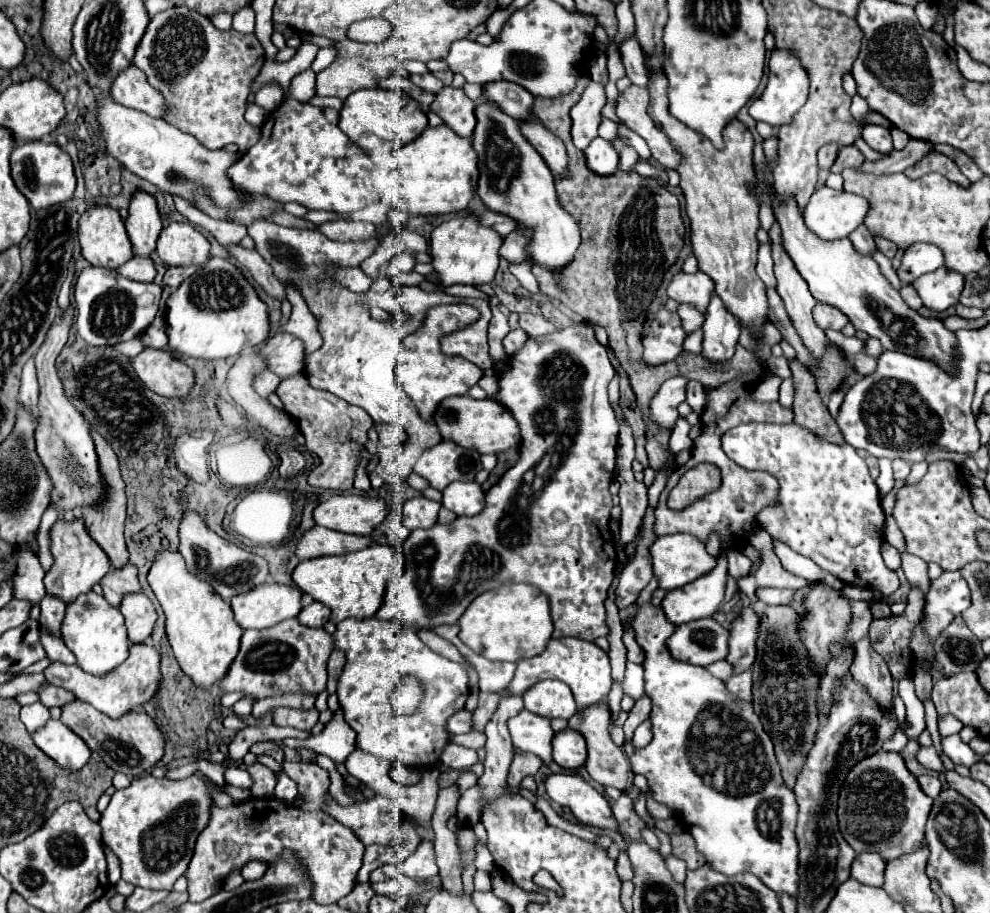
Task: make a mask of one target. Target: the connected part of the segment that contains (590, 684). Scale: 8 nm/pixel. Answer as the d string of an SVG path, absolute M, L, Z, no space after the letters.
M561 637L561 639L551 639L541 655L535 655L531 659L521 659L519 667L513 677L513 691L527 691L531 685L543 679L559 679L567 683L575 695L577 707L585 709L595 703L603 703L611 691L613 679L611 679L611 665L607 653L597 647L595 643L583 641L583 639L573 639L573 637Z

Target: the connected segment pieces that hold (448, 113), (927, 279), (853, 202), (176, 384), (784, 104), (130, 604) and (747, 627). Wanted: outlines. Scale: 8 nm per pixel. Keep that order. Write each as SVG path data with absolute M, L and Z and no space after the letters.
M443 87L439 93L435 93L435 101L429 107L431 111L435 111L445 125L453 127L453 131L457 129L459 135L471 137L473 129L475 129L475 101L471 101L463 89L455 89L455 87Z
M943 267L941 271L933 271L917 277L911 285L915 287L925 307L933 311L945 311L947 307L959 303L963 277Z
M821 187L811 195L803 217L807 227L821 239L843 239L865 221L867 213L867 199L855 193Z
M145 347L131 359L131 365L141 383L161 397L185 397L195 383L193 371L169 351Z
M775 49L769 59L769 83L763 95L749 107L749 115L755 121L765 121L773 127L781 127L789 123L789 119L793 119L799 107L807 101L807 93L809 93L809 75L803 69L799 57L789 49Z
M131 593L121 599L119 605L123 617L125 617L125 627L127 627L127 637L131 643L143 643L157 621L157 613L149 597L143 593Z
M751 607L743 609L741 615L733 621L731 639L729 639L729 655L725 657L727 663L733 665L735 673L747 671L757 655L755 641L757 641L757 627L759 627L759 613Z

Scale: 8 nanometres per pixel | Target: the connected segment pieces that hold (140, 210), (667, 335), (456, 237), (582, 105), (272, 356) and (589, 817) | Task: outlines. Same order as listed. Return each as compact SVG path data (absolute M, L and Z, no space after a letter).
M137 191L129 205L129 215L125 227L133 245L133 253L143 259L151 259L155 251L157 237L161 233L161 219L157 211L157 201L145 191Z
M661 305L657 315L645 325L641 337L641 361L649 366L673 361L683 351L685 337L687 333L681 325L681 317L673 311L667 311L665 305Z
M471 213L461 219L451 219L441 223L431 233L431 265L443 285L485 285L495 279L499 267L499 247L503 237L489 227L481 227L477 223L477 215Z
M589 81L579 103L571 109L571 119L573 119L571 135L573 135L573 143L577 149L583 151L597 137L601 109L605 103L607 103L607 97L605 97L603 83Z
M279 331L263 345L261 353L269 359L269 371L273 371L281 379L303 371L305 347L303 341L291 333Z
M549 775L545 779L545 791L551 801L561 807L569 807L581 823L619 831L607 799L579 775Z

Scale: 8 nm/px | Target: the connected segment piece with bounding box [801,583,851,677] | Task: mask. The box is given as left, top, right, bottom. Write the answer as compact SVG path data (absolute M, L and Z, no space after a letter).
M813 583L813 591L807 595L805 607L807 607L809 615L801 619L801 639L805 639L805 647L809 647L809 655L813 655L813 667L817 667L817 671L821 671L821 677L825 677L825 665L829 661L829 645L845 639L843 631L845 631L847 623L851 621L849 601L841 599L827 585Z

